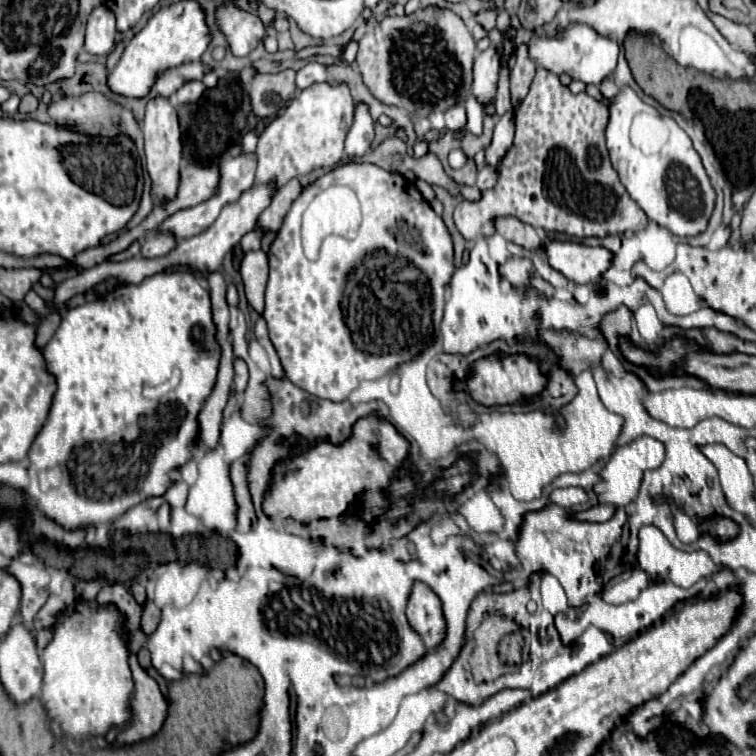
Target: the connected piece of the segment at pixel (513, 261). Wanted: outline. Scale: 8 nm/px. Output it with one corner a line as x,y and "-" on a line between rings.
509,258
499,266
499,274
513,284
513,288
521,288
529,282
533,274
533,264
529,258

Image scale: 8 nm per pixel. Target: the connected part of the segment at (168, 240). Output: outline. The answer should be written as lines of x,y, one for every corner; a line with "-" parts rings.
155,234
151,238
147,238
141,244
141,256
143,258
157,258
157,256
165,256
167,252
171,252
175,248
175,238
171,234

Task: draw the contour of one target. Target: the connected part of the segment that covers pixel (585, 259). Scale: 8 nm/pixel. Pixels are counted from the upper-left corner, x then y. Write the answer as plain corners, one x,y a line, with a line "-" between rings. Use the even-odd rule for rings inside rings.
549,242
545,246
549,264
567,276
567,268
587,268
589,278
599,278
613,266
613,252
603,246
585,246
575,242
-
597,272
597,276
593,276

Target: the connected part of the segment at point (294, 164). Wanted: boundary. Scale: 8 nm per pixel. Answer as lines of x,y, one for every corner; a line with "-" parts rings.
313,84
265,128
257,142
255,184
275,184
275,190
291,178
299,178
317,168
335,168
343,158
343,142
353,124
355,102
345,84

